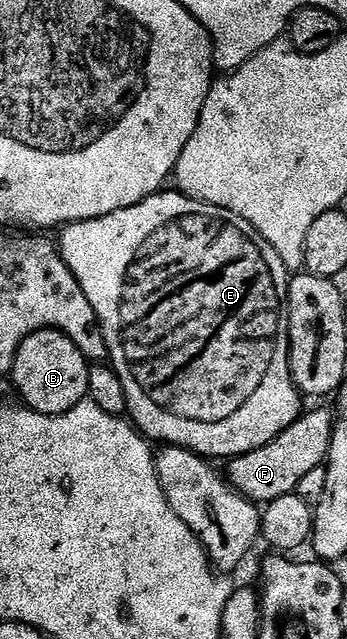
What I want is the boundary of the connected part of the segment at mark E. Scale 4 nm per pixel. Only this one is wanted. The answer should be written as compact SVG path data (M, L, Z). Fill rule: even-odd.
M179 191L168 192L154 193L136 205L105 217L63 226L58 248L82 291L86 291L86 299L90 299L90 307L94 307L96 318L100 320L100 329L108 348L108 361L116 370L118 379L122 379L122 387L126 387L127 416L131 424L149 442L177 445L205 459L241 457L250 451L258 451L258 447L266 447L266 443L282 435L282 431L286 431L286 427L293 425L302 415L302 394L294 383L288 362L286 306L290 270L282 263L278 251L274 251L274 247L270 247L270 243L266 243L266 239L262 239L259 231L246 223L246 219L234 215L234 211L195 201Z

